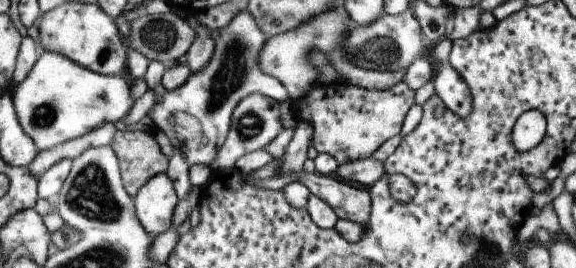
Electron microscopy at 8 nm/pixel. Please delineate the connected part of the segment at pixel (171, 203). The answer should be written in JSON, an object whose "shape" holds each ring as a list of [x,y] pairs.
{"shape":[[[166,173],[150,179],[144,185],[142,193],[134,197],[138,221],[154,239],[174,227],[174,213],[178,209],[178,203],[180,199],[176,195],[174,183]]]}

